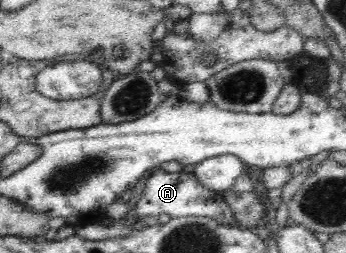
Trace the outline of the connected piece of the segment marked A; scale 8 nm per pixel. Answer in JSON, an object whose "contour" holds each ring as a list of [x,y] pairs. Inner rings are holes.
{"contour":[[[159,169],[153,172],[146,180],[141,198],[137,201],[134,209],[134,218],[144,216],[161,216],[162,218],[179,218],[182,216],[209,217],[225,226],[239,227],[241,224],[233,215],[229,203],[219,196],[218,192],[207,190],[197,180],[193,173],[185,171],[168,173]]]}

